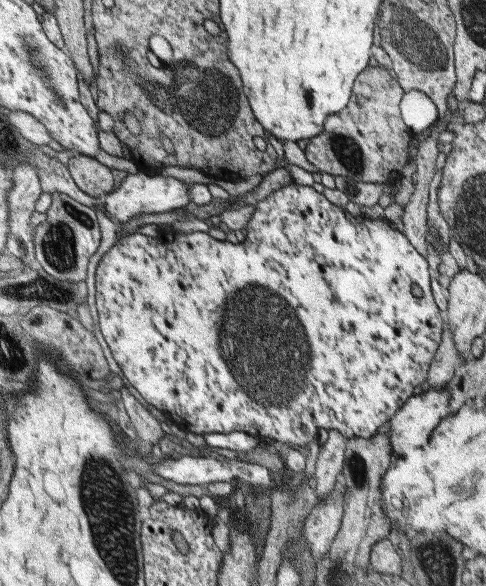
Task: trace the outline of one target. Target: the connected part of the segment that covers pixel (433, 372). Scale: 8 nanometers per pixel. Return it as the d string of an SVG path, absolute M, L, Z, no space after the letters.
M445 328L436 359L430 365L429 381L431 388L444 388L453 379L455 368L462 365L465 361L466 359L460 356L460 352L456 348L452 332Z

